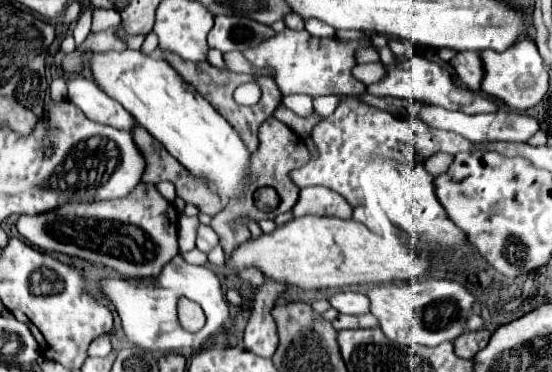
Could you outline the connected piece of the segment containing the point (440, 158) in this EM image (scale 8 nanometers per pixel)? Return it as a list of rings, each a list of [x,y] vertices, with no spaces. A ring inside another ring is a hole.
[[[438,152],[424,161],[424,167],[426,167],[434,177],[438,177],[438,175],[444,175],[444,173],[450,169],[453,159],[454,156],[450,154]]]

